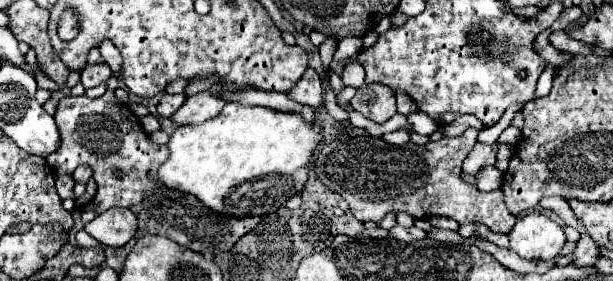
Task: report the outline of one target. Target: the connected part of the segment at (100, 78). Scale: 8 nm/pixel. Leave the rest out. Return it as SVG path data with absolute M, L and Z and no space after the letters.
M100 62L100 64L88 64L82 70L82 84L84 88L92 88L98 86L100 82L106 82L112 76L112 70L108 64Z

